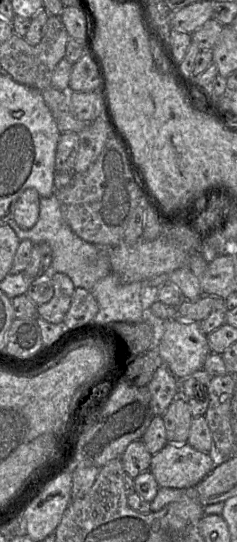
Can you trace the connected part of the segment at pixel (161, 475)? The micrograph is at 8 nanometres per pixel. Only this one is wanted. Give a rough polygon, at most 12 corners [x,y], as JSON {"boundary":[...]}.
{"boundary":[[168,443],[152,456],[159,487],[187,489],[216,464],[215,454]]}

